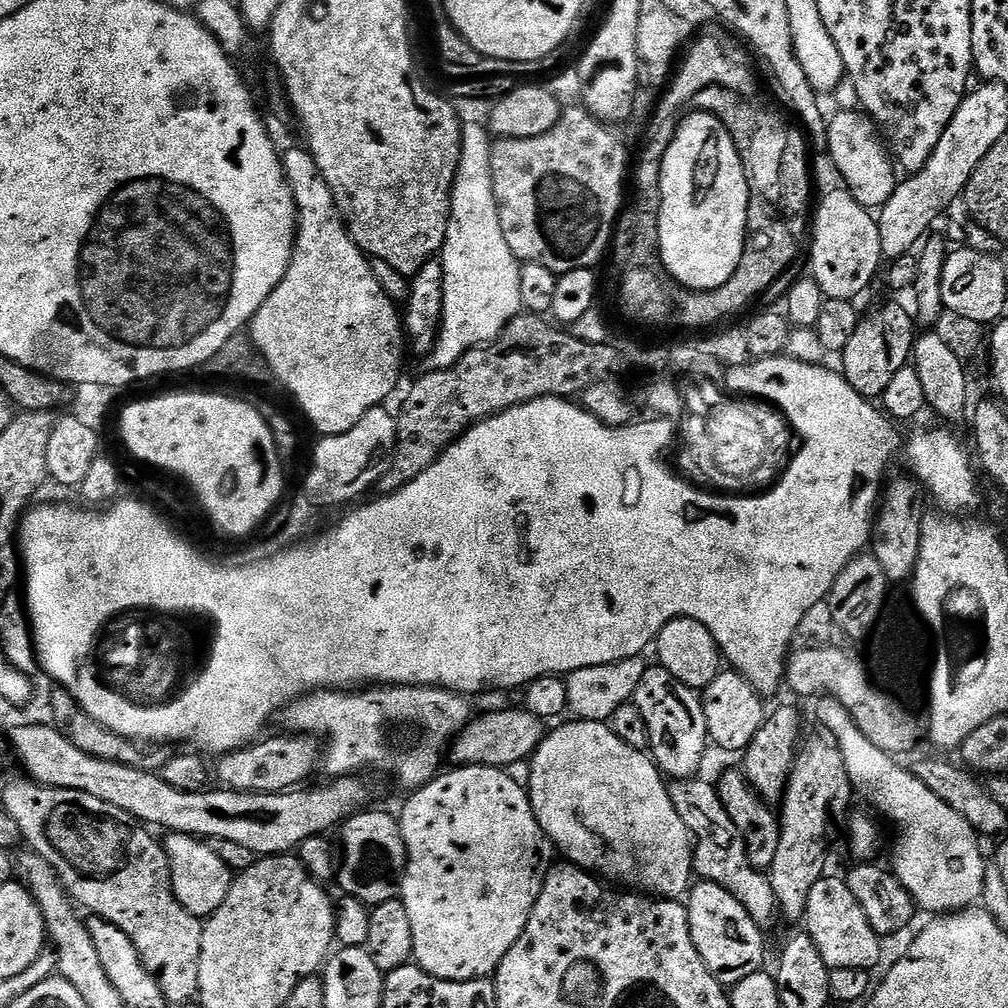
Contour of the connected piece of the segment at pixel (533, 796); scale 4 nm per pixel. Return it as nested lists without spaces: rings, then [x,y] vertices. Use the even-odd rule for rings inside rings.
[[[575,718],[569,719],[569,721],[569,724],[564,724],[561,728],[554,729],[553,732],[551,729],[530,757],[532,773],[527,787],[528,797],[532,803],[534,814],[542,826],[542,830],[552,841],[555,851],[557,853],[564,852],[563,859],[569,864],[574,864],[577,868],[593,873],[605,881],[613,880],[613,882],[608,881],[613,885],[623,886],[625,889],[635,890],[637,893],[647,894],[652,898],[683,897],[689,891],[694,880],[694,841],[692,835],[688,833],[686,822],[682,822],[678,810],[674,810],[674,802],[668,793],[668,784],[660,769],[657,768],[655,760],[647,751],[626,746],[626,742],[622,742],[622,738],[618,738],[618,734],[614,734],[607,723]]]

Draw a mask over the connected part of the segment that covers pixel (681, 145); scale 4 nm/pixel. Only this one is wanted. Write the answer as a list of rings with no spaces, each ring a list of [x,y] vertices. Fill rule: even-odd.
[[[697,110],[689,111],[689,116],[679,121],[673,141],[670,142],[669,149],[666,150],[664,160],[661,163],[660,170],[660,188],[661,188],[661,212],[660,212],[660,246],[658,249],[659,263],[664,263],[664,268],[681,284],[681,289],[694,292],[709,292],[718,286],[726,283],[738,270],[738,262],[744,257],[744,240],[748,236],[747,226],[747,204],[750,199],[750,181],[748,173],[744,170],[744,162],[741,155],[741,149],[737,141],[733,139],[726,126],[714,114]],[[698,160],[708,160],[708,166],[698,166]]]

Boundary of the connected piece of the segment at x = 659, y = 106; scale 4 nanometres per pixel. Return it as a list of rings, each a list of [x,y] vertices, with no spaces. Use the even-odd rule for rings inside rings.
[[[714,30],[702,36],[700,34],[689,45],[691,48],[685,51],[687,54],[682,64],[680,62],[677,65],[673,78],[657,99],[650,123],[652,130],[661,127],[663,122],[676,118],[680,107],[684,105],[687,107],[698,92],[708,87],[722,87],[741,98],[755,99],[754,96],[758,92],[758,78],[754,64],[746,52],[747,47],[735,35],[724,32]]]

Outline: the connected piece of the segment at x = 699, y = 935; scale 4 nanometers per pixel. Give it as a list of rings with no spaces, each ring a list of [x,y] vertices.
[[[711,882],[693,883],[686,896],[686,907],[694,946],[718,983],[731,986],[761,971],[763,964],[760,963],[764,960],[761,925],[752,921],[750,914],[746,914],[744,907],[725,888]]]

